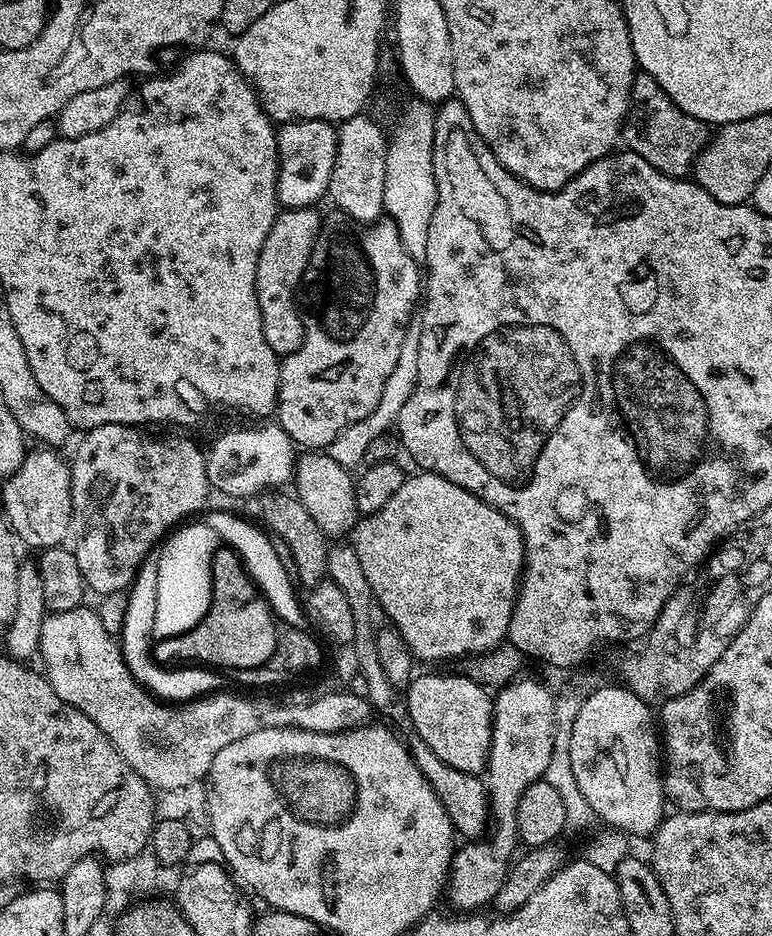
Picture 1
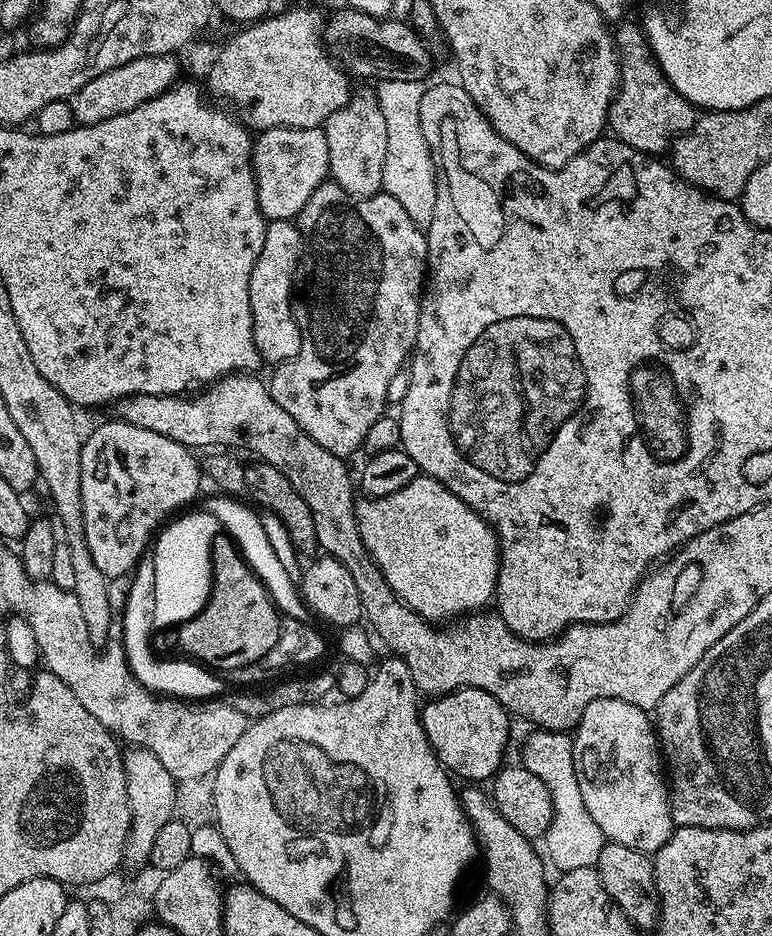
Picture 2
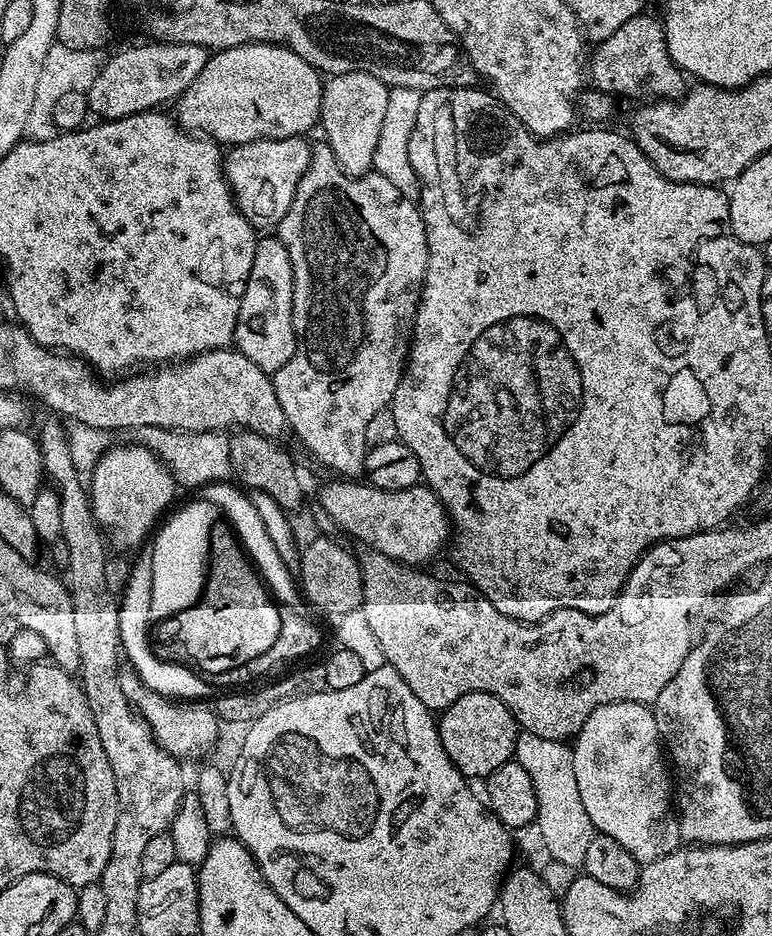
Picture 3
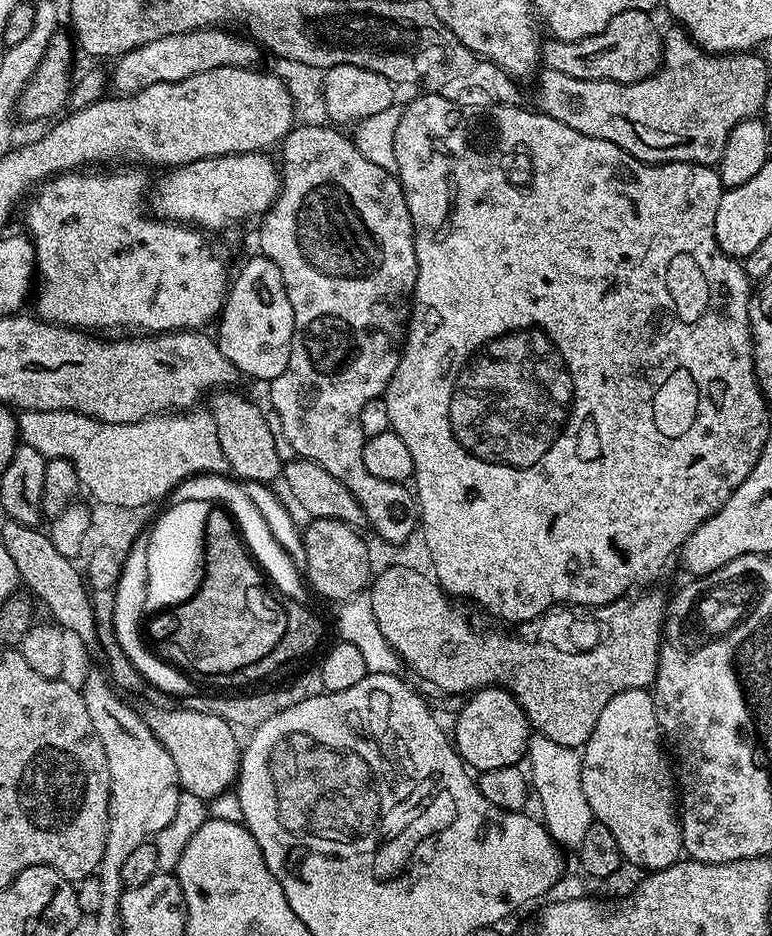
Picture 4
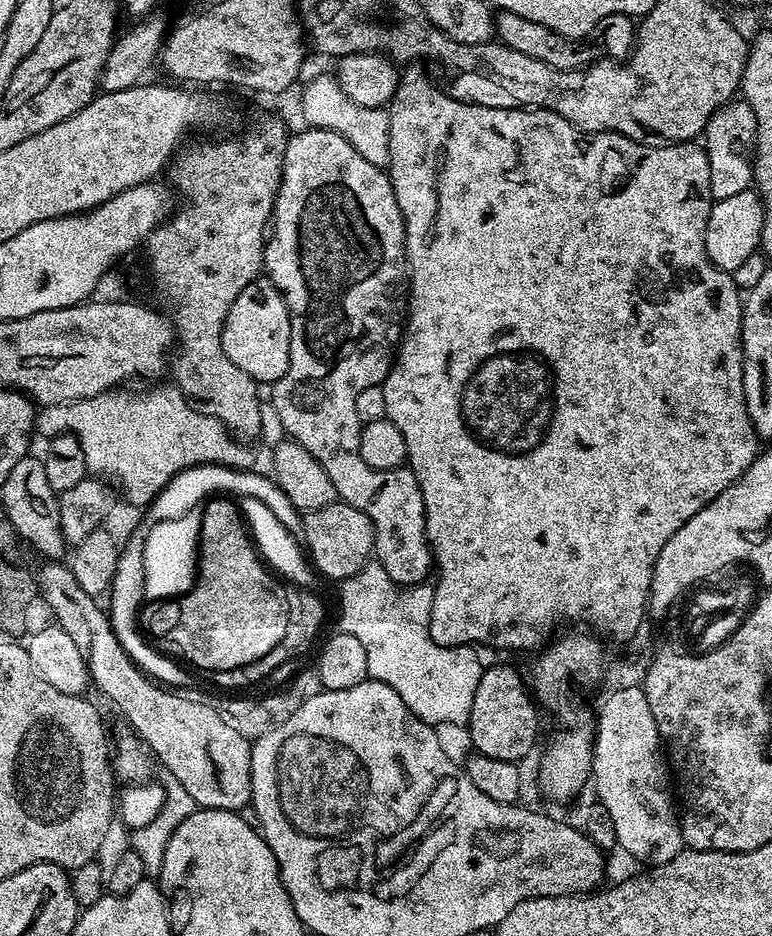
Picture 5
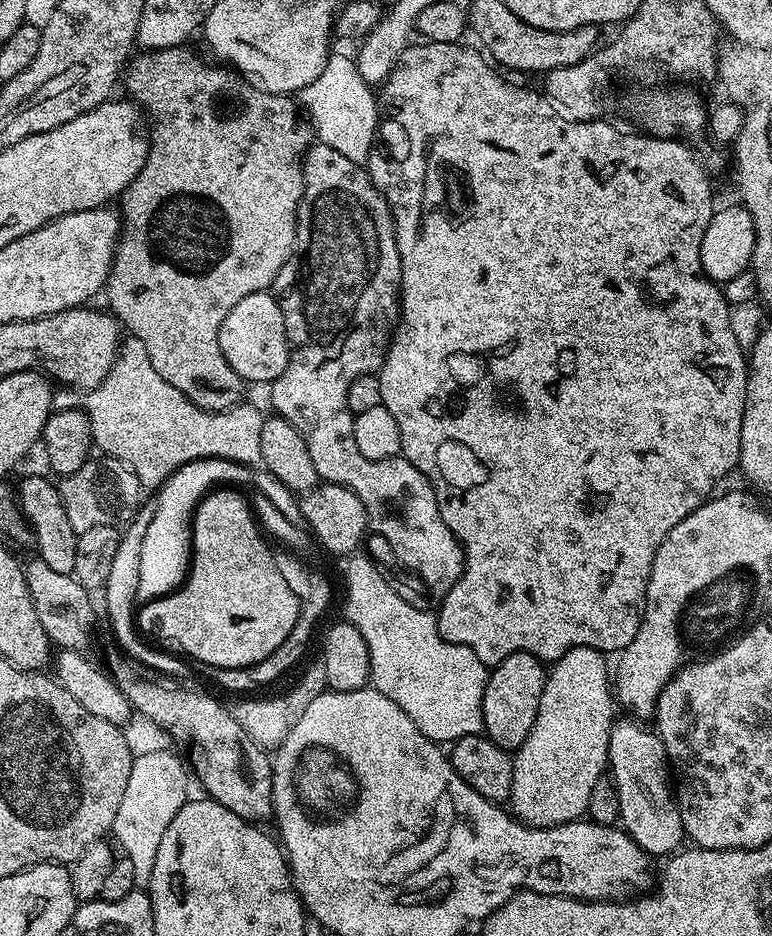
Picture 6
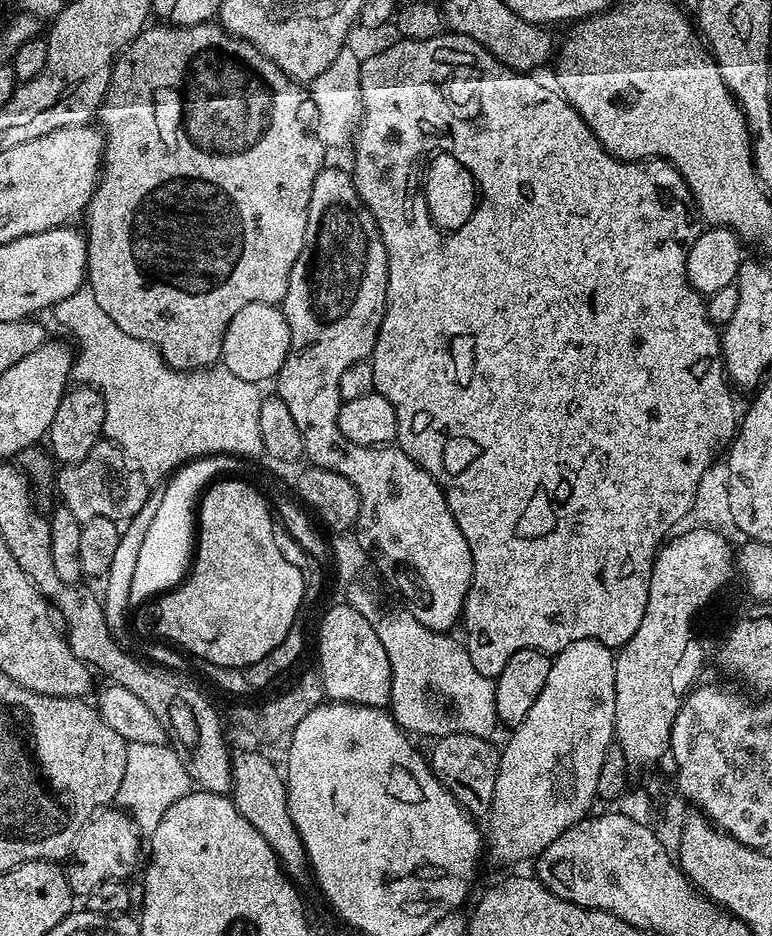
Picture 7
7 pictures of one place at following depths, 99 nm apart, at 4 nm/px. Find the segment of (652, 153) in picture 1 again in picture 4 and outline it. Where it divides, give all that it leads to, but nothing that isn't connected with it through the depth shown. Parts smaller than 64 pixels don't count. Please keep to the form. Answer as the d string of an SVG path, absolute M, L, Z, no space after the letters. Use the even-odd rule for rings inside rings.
M622 10L610 18L606 30L581 40L548 38L542 44L542 62L547 68L570 74L570 78L609 80L619 84L633 84L650 78L660 69L664 58L664 37L656 29L653 17L642 10Z

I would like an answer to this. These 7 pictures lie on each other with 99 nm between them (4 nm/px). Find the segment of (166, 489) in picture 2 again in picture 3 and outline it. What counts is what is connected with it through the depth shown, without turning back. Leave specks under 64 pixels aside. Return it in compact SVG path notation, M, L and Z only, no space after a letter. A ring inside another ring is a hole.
M143 444L113 445L92 469L90 479L89 500L96 523L109 543L113 543L118 550L135 549L146 540L146 534L153 531L152 526L157 519L157 522L161 519L160 514L167 508L176 491L176 483L169 469Z

